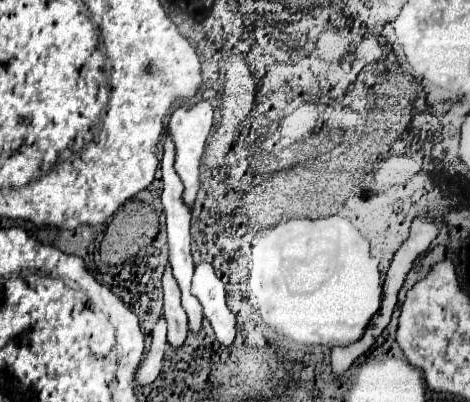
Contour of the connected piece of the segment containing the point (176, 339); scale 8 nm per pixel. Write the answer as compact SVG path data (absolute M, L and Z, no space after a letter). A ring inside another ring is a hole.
M166 264L164 268L162 286L164 286L164 318L168 322L168 342L172 346L182 346L188 334L188 318L180 304L180 290L172 276L170 264Z

